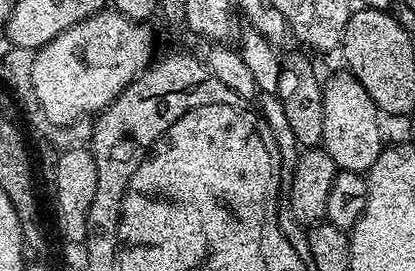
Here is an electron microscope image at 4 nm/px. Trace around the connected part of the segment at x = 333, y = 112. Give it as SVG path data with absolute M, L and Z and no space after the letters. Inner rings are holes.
M340 70L321 89L323 102L323 134L321 144L327 155L336 162L343 172L368 173L379 158L383 141L381 141L381 120L377 103L363 90L363 86L348 70Z

